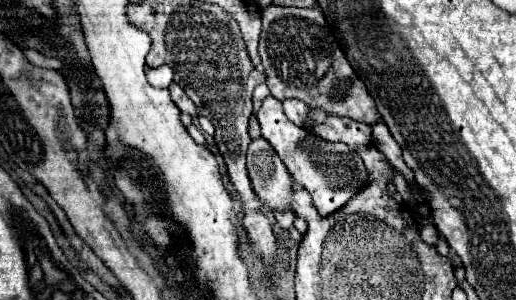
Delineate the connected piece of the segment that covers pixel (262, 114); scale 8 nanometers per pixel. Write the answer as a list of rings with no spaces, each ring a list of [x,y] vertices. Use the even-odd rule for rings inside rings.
[[[269,96],[263,102],[257,114],[257,120],[261,124],[261,136],[267,138],[267,142],[275,148],[277,156],[287,166],[291,178],[303,184],[303,188],[311,194],[313,204],[321,216],[331,216],[331,212],[337,212],[339,208],[343,208],[347,200],[357,196],[369,184],[369,172],[361,156],[355,154],[355,150],[347,148],[347,144],[321,140],[319,136],[307,132],[305,128],[295,126],[285,116],[283,104],[273,96]]]

